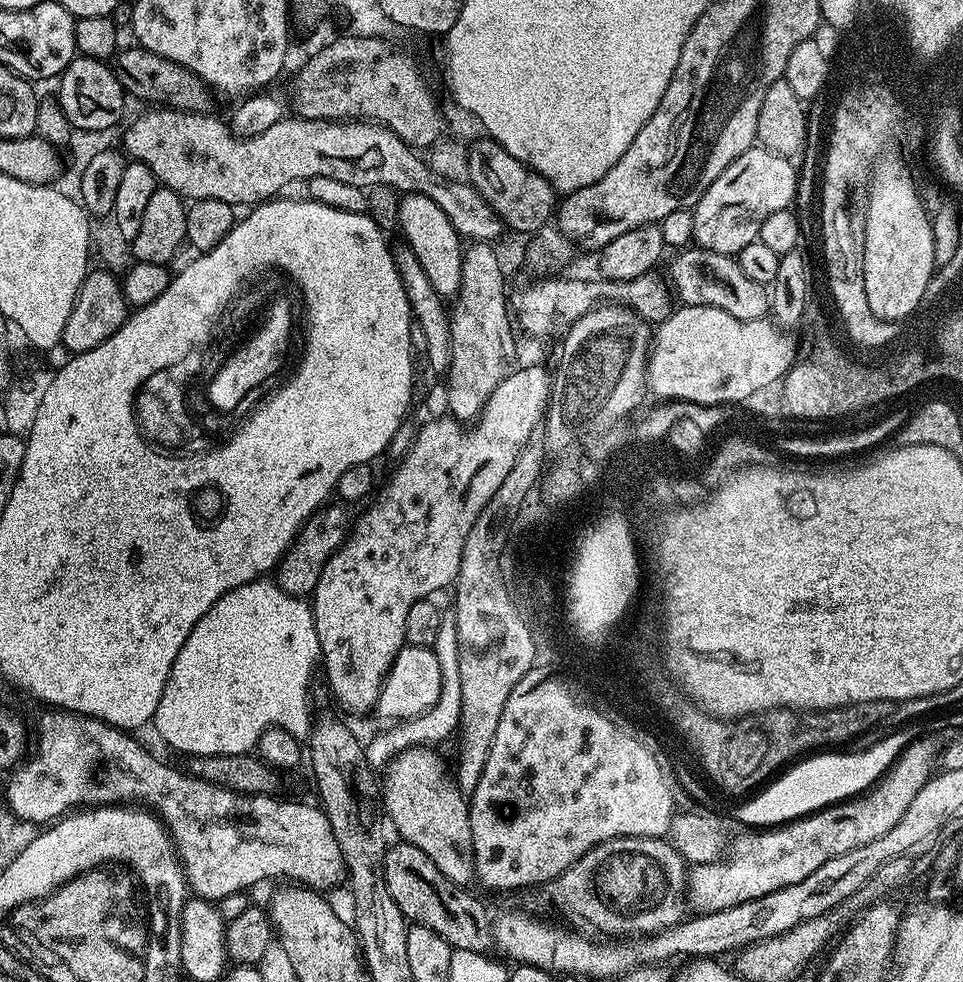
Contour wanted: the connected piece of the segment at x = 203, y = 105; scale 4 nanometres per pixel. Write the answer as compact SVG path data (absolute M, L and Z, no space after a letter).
M139 46L131 47L132 48L126 49L125 52L123 49L123 51L121 51L114 60L114 71L116 75L119 76L120 85L124 88L125 93L127 93L129 97L137 96L140 100L156 100L152 102L155 102L160 106L177 109L181 112L203 112L208 114L213 111L213 89L198 74L194 74L186 66L182 66L173 60L162 58L150 50L146 50Z

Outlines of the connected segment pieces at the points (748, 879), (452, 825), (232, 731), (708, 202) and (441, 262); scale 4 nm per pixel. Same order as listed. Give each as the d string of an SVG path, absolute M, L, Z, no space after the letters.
M924 740L914 741L899 759L894 761L887 772L866 792L819 810L811 815L800 817L791 821L787 826L772 826L767 830L748 830L745 836L736 840L736 853L727 860L721 858L705 864L693 864L686 872L686 904L693 908L696 914L707 914L733 908L735 904L750 902L754 898L762 898L774 890L782 890L786 886L794 886L798 882L808 878L812 872L818 870L822 864L844 855L858 847L862 847L882 835L890 832L898 820L904 816L908 806L914 800L916 794L932 775L930 768L932 762L928 756L928 746Z
M417 746L392 757L383 769L382 801L392 824L401 841L413 844L430 858L438 868L443 869L444 844L460 848L464 858L452 858L447 861L447 868L474 868L471 859L472 835L468 817L468 800L460 792L456 777L450 771L450 764L436 753L432 746Z
M272 578L251 580L242 586L232 588L190 630L190 638L182 642L182 650L178 650L178 658L174 658L174 666L170 670L170 678L166 678L166 690L162 690L162 698L158 702L158 710L154 717L154 729L168 744L173 744L180 752L185 752L185 757L193 756L243 756L255 749L258 738L270 727L285 728L298 738L307 737L310 725L308 716L308 683L312 680L312 671L317 671L318 661L321 659L318 630L314 626L312 606L307 599L290 596L282 591L280 585Z
M747 148L733 164L726 166L718 178L702 194L702 198L692 209L694 230L692 239L697 249L717 252L723 256L735 257L750 242L758 239L762 222L774 210L789 207L796 196L796 167L790 160L783 160L765 148Z
M409 192L400 196L396 223L398 232L404 235L401 236L403 243L407 244L410 250L414 250L414 258L418 258L426 278L430 278L430 286L434 286L434 290L438 290L438 294L442 297L455 297L460 291L465 245L454 230L450 218L446 218L442 206L438 206L438 202L422 194Z

